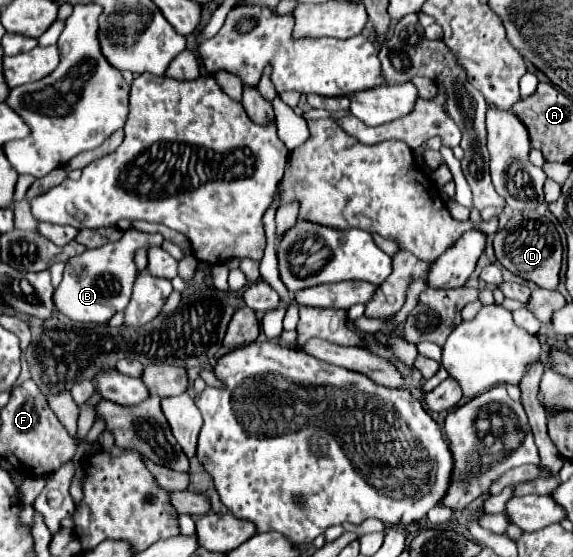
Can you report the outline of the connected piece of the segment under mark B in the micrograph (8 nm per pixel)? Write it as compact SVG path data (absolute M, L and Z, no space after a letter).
M135 229L124 231L118 242L108 242L100 248L86 250L66 262L64 278L54 288L54 304L58 312L76 322L108 322L116 312L124 310L130 302L134 281L136 280L136 264L134 254L139 248L150 248L162 244L162 236L143 233Z

